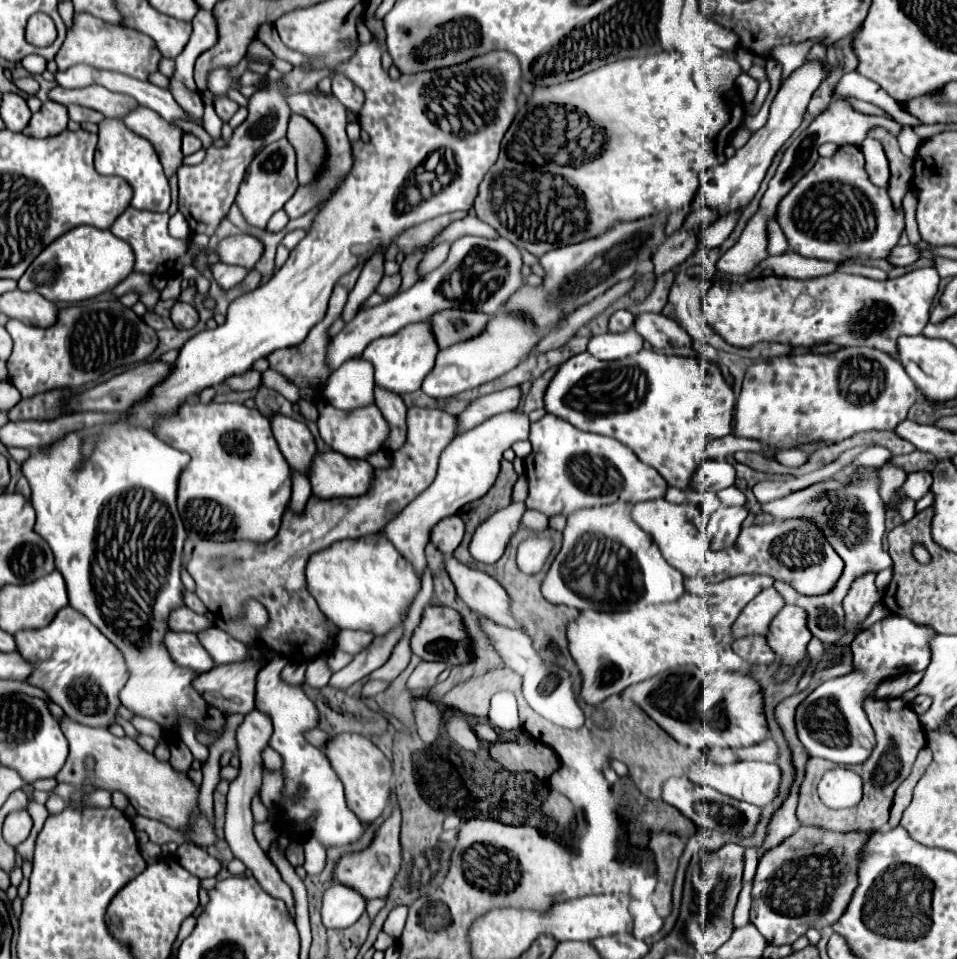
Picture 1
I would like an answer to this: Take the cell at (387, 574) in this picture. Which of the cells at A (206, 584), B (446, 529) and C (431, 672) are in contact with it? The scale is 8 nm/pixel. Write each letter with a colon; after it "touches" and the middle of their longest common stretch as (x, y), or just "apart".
A: touches (305, 579)
B: apart
C: apart

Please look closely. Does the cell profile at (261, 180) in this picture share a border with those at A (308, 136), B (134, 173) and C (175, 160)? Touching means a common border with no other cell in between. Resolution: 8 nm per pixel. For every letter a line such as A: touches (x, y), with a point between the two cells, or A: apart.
A: touches (296, 158)
B: apart
C: apart

